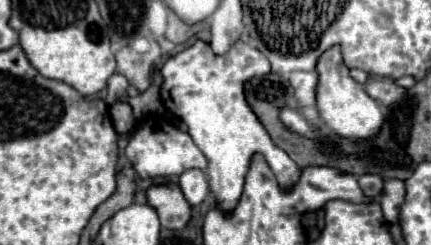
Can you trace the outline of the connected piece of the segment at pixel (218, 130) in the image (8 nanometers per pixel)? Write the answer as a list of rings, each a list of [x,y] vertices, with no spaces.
[[[196,42],[192,48],[186,48],[184,52],[172,56],[160,72],[164,76],[164,84],[160,88],[164,106],[176,118],[188,124],[188,134],[208,160],[206,176],[214,208],[218,208],[222,214],[230,214],[236,208],[254,154],[266,158],[282,190],[292,190],[292,186],[300,178],[298,166],[282,148],[278,148],[270,140],[268,132],[254,116],[244,98],[246,80],[270,74],[270,62],[266,60],[266,56],[262,56],[262,52],[250,48],[244,42],[236,42],[228,54],[216,56],[210,50],[210,44]]]

